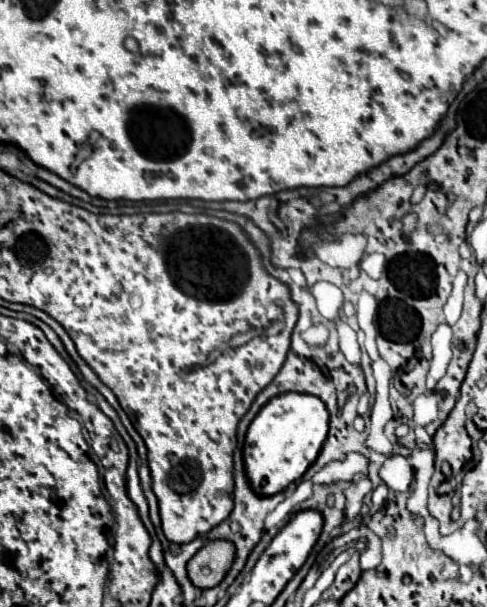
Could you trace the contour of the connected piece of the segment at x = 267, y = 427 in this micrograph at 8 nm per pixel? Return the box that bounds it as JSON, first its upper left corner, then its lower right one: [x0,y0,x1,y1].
[244,393,328,495]

